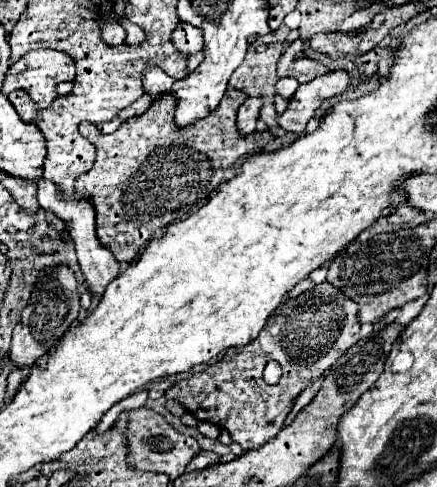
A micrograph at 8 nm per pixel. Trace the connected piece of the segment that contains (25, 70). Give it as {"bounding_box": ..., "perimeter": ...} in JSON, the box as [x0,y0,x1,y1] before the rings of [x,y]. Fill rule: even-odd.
{"bounding_box":[3,49,75,109],"perimeter":[[[35,49],[9,67],[5,85],[3,85],[3,95],[9,95],[11,91],[21,89],[31,95],[31,99],[39,105],[39,109],[45,109],[55,101],[57,85],[61,81],[73,81],[73,77],[75,77],[75,61],[67,53],[61,53],[55,49]]]}

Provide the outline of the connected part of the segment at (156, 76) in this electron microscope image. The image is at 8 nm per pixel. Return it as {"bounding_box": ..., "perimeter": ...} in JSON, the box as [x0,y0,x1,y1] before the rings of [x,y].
{"bounding_box":[143,67,173,99],"perimeter":[[[147,67],[143,71],[143,87],[145,87],[145,93],[151,95],[153,99],[165,95],[165,93],[171,93],[171,87],[173,87],[173,77],[169,77],[167,73],[163,73],[159,67]]]}

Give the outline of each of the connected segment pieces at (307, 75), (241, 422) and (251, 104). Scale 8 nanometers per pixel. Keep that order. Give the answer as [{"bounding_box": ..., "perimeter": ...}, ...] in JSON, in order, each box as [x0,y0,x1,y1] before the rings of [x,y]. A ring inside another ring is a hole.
[{"bounding_box":[287,57,327,83],"perimeter":[[[301,57],[289,67],[287,73],[289,73],[287,77],[295,77],[299,83],[307,83],[307,81],[313,81],[315,77],[327,73],[327,69],[325,69],[325,65],[321,65],[321,61],[311,61],[307,57]]]},{"bounding_box":[165,281,361,451],"perimeter":[[[327,281],[315,285],[311,291],[281,303],[275,311],[275,323],[265,325],[255,341],[227,349],[221,361],[177,381],[165,397],[177,399],[199,421],[227,429],[243,451],[257,449],[283,429],[283,421],[291,411],[291,401],[311,387],[315,379],[325,377],[327,369],[359,341],[361,323],[357,313],[359,305],[345,297],[343,291]],[[271,359],[283,367],[283,377],[277,385],[267,385],[263,381],[263,369]]]},{"bounding_box":[237,99,261,135],"perimeter":[[[245,99],[245,103],[239,107],[239,117],[237,117],[237,129],[241,135],[249,135],[255,131],[255,123],[259,117],[261,109],[261,99]]]}]

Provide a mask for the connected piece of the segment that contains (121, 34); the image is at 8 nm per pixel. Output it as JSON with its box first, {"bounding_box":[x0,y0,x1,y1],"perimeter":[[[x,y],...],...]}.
{"bounding_box":[101,23,127,45],"perimeter":[[[105,23],[101,29],[101,37],[107,45],[119,45],[119,43],[125,43],[127,31],[117,23]]]}

